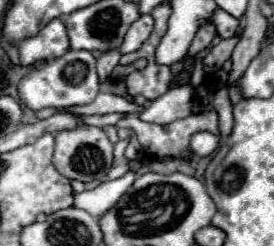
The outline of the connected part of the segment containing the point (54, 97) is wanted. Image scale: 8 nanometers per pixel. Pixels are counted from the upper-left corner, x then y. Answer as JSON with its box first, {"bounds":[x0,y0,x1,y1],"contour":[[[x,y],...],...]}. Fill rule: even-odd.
{"bounds":[19,50,99,110],"contour":[[[69,50],[61,58],[51,62],[43,62],[35,66],[21,82],[19,82],[19,98],[31,110],[43,108],[67,108],[67,106],[83,106],[91,104],[99,92],[99,78],[95,72],[95,56],[87,50]]]}

